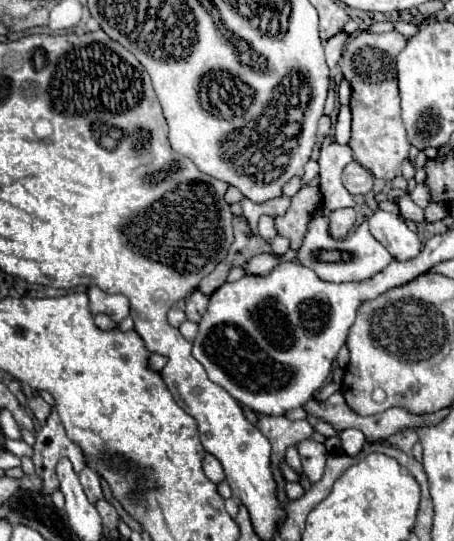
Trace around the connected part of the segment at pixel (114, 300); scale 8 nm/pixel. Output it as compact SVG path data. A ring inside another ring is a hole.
M89 286L87 296L89 296L89 308L93 316L107 314L115 322L121 322L125 316L129 316L129 300L121 294L107 294L97 286Z

